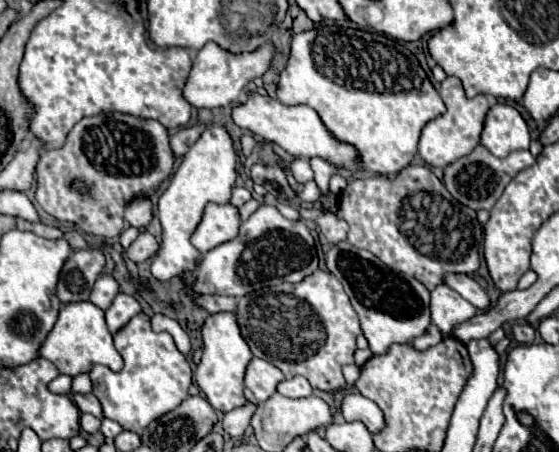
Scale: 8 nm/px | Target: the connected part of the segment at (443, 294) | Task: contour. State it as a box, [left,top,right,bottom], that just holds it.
[431,284,477,334]

